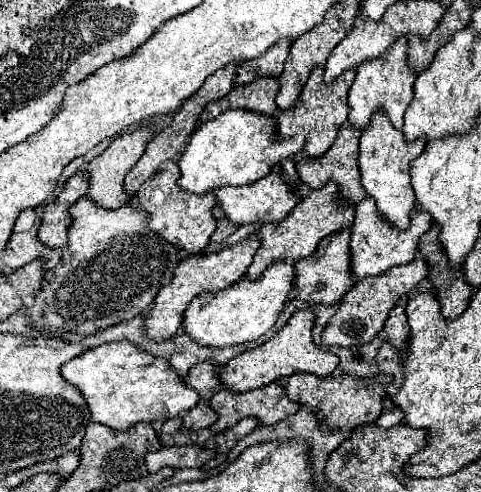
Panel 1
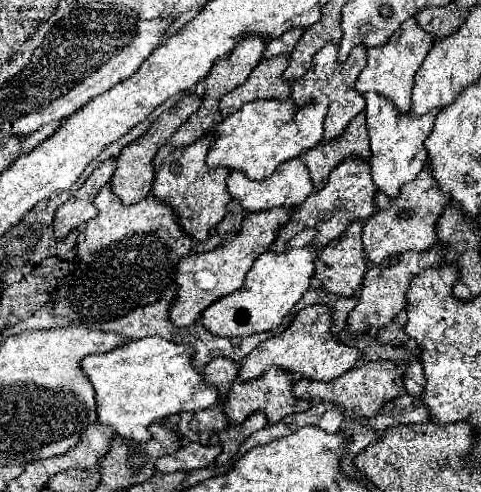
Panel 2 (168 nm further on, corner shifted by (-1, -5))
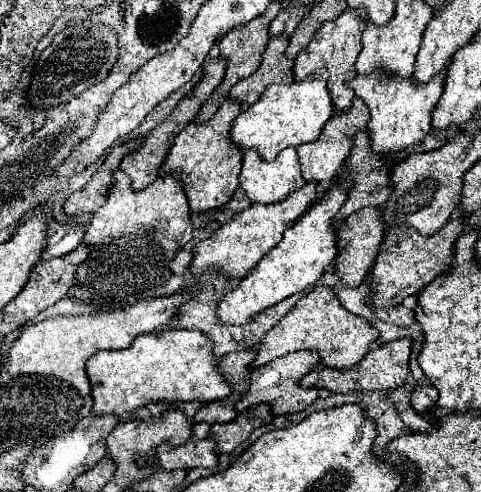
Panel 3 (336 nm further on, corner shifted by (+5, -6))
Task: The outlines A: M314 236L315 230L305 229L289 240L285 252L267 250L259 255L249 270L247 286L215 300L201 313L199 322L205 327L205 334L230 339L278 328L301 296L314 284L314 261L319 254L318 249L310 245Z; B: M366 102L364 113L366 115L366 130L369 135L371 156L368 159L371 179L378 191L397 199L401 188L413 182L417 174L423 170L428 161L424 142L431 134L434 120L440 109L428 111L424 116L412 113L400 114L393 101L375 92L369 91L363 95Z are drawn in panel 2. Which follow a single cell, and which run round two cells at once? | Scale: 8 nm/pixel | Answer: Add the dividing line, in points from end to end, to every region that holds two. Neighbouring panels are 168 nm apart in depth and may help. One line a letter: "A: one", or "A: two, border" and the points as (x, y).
A: one
B: one

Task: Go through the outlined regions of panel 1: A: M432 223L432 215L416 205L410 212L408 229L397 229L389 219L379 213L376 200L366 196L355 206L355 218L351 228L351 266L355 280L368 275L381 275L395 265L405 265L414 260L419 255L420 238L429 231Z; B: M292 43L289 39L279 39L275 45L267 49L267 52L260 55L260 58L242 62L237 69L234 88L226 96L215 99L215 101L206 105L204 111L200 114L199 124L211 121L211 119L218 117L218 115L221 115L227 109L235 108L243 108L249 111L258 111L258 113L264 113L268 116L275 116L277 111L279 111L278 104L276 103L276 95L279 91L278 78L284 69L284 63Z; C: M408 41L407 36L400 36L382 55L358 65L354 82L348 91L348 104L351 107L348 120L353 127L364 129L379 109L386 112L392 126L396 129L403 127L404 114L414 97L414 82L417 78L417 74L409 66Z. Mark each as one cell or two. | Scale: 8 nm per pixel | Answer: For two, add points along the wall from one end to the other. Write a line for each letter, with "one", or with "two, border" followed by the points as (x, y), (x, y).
A: one
B: two, border (277, 78), (265, 75), (245, 84), (235, 86)
C: one

